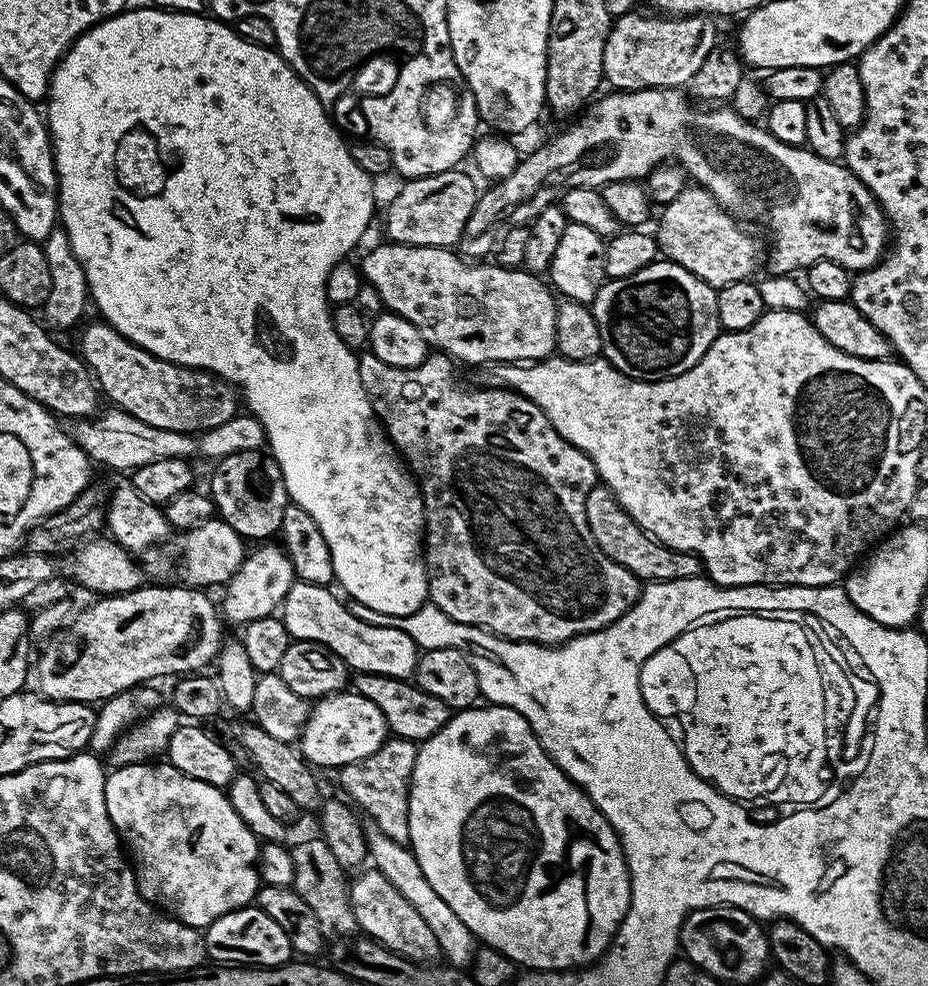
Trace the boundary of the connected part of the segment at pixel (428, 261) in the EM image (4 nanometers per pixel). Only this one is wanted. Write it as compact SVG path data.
M383 243L378 245L377 248L370 249L365 254L364 261L359 261L358 267L363 279L378 290L385 309L389 312L396 312L402 318L408 319L417 328L418 334L421 335L425 343L433 349L452 357L453 361L461 362L460 360L465 360L468 364L481 364L481 366L489 364L527 364L537 360L546 360L556 352L556 305L558 300L553 289L541 277L534 276L531 272L523 271L520 268L503 268L502 265L495 262L489 262L489 264L484 264L488 262L468 262L468 265L464 268L465 257L457 254L452 248Z

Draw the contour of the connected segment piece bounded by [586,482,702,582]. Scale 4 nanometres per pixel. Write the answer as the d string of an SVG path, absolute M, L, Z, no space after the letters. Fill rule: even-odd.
M603 482L595 484L590 494L586 494L586 526L590 526L598 550L602 550L606 558L618 562L618 566L626 566L626 570L641 582L681 580L701 575L702 562L697 556L659 544L651 534L642 530L642 526L638 526L638 522L634 522L634 518L630 518L630 514L626 514L618 498Z

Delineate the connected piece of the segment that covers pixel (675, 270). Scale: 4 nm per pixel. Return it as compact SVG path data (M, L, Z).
M657 258L650 266L642 266L638 274L617 280L605 279L604 285L591 302L592 313L602 334L602 356L619 372L635 380L668 380L690 370L710 350L722 329L718 322L717 289L702 282L690 270L672 260Z

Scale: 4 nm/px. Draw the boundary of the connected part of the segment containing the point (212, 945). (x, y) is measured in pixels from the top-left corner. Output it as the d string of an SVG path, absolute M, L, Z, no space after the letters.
M255 906L236 908L222 914L222 918L208 925L203 938L207 959L220 960L216 962L224 966L279 968L289 963L294 956L290 938L286 938L284 931L278 927L278 922L274 922L274 918Z

